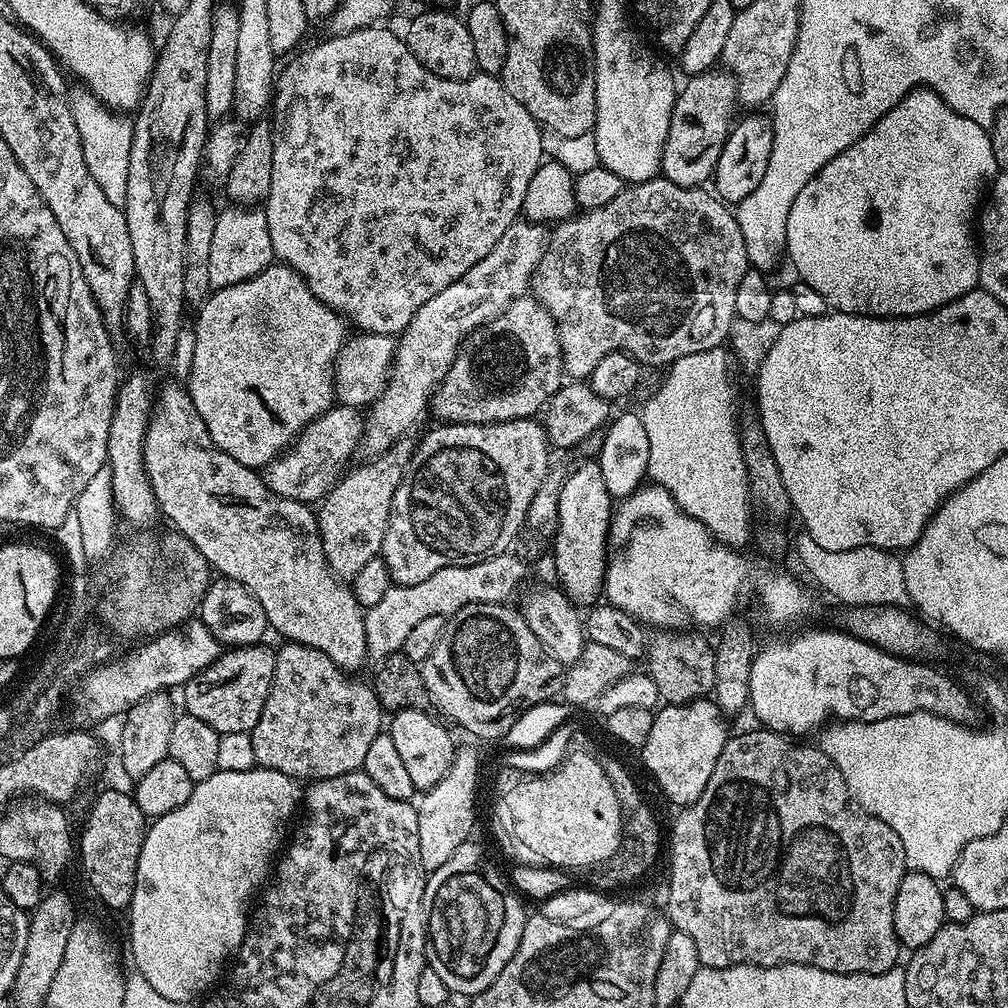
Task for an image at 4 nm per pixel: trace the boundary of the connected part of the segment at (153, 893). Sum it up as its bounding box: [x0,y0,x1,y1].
[130,766,302,1002]

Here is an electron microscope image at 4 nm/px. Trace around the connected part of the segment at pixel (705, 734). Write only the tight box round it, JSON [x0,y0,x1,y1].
[642,699,730,806]

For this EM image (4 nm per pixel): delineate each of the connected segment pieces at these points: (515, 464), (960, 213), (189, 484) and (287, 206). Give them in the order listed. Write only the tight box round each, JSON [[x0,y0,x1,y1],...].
[[380,419,550,585],[785,86,998,316],[144,384,369,674],[262,26,546,337]]

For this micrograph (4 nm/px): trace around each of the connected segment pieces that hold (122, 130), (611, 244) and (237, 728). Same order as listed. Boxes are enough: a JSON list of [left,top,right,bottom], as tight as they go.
[[71,90,132,206],[530,178,750,377],[183,642,276,736]]

